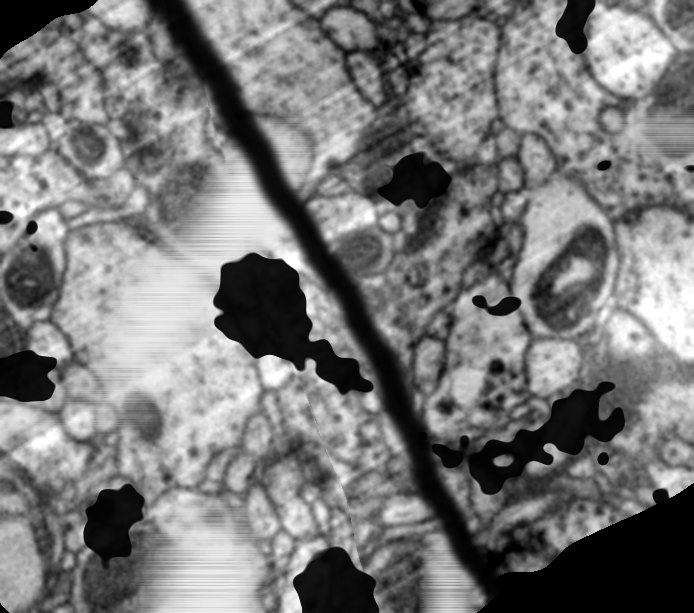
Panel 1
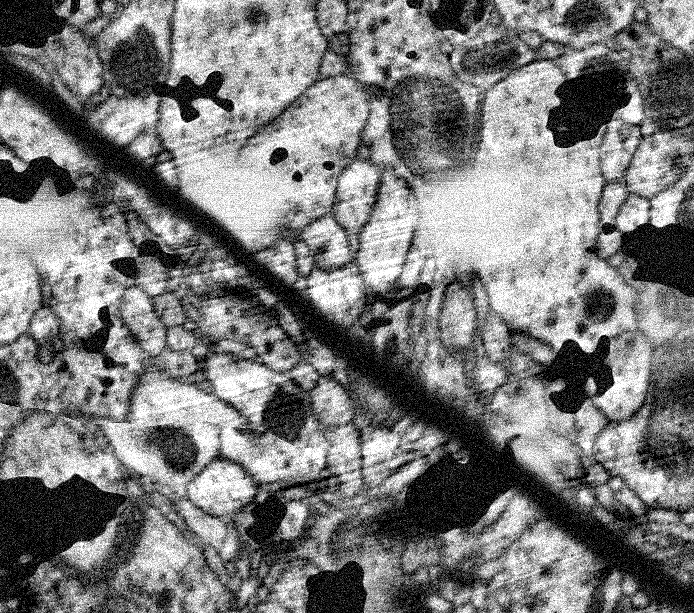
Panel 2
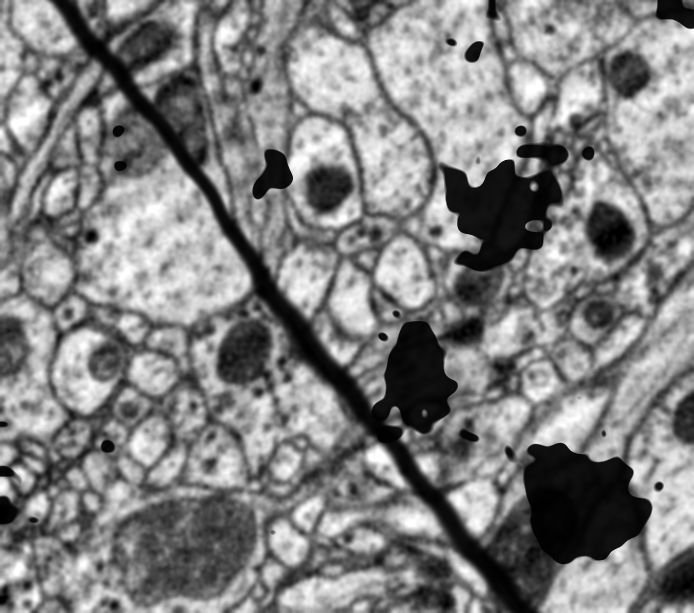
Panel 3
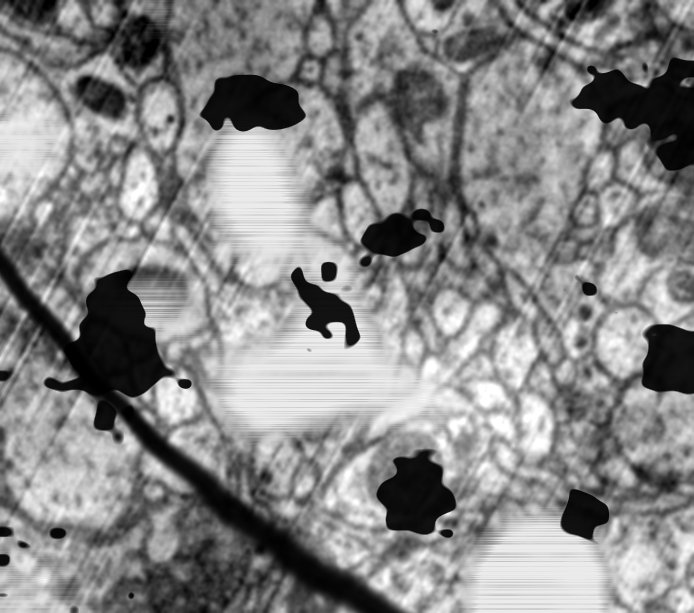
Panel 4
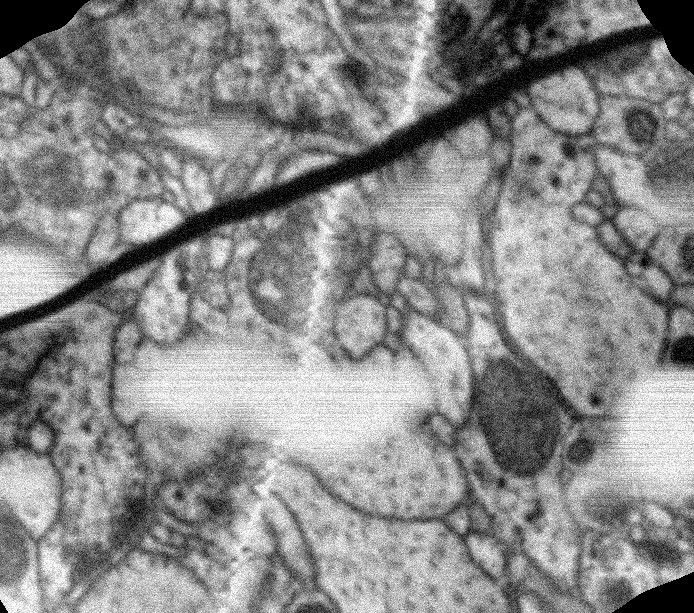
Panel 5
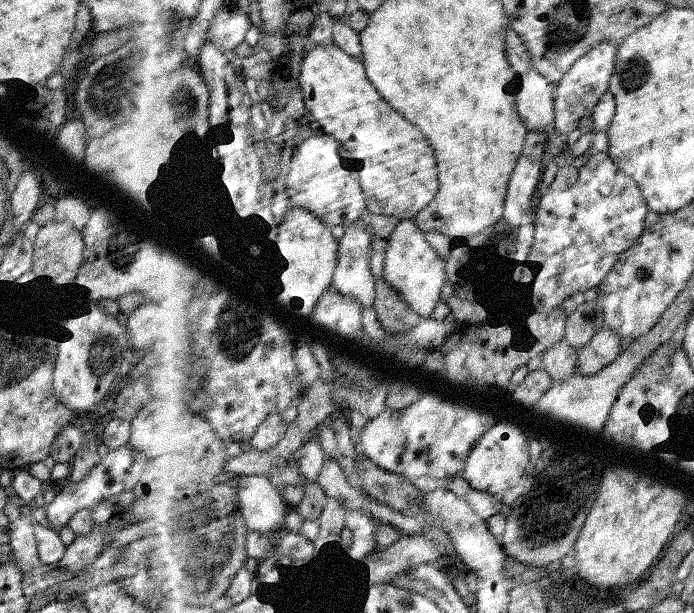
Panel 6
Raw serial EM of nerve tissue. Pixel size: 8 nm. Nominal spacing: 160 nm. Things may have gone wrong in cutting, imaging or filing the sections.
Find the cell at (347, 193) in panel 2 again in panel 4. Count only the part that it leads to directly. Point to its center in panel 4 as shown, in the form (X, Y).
(360, 224)

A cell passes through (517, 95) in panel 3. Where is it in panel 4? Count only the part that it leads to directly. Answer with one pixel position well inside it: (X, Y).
(140, 191)

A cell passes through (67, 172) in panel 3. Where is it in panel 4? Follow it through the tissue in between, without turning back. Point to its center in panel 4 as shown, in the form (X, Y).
(613, 204)

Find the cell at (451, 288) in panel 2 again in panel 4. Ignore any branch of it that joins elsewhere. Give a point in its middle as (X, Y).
(451, 309)

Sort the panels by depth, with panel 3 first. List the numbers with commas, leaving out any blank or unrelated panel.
3, 6, 1, 2, 5, 4

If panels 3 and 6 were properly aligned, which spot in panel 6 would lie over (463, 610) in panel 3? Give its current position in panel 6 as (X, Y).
(449, 600)

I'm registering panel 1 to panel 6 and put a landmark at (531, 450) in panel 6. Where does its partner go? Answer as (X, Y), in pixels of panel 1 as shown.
(574, 333)

